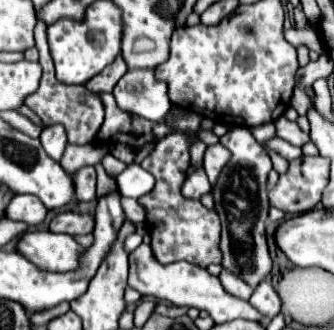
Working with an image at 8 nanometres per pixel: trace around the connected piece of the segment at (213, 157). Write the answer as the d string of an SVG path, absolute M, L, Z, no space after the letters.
M215 144L215 146L209 146L207 152L205 152L205 172L209 176L209 182L211 182L211 188L215 188L215 182L219 178L219 174L223 172L223 166L227 166L231 158L231 152L227 148L223 148L221 144Z

